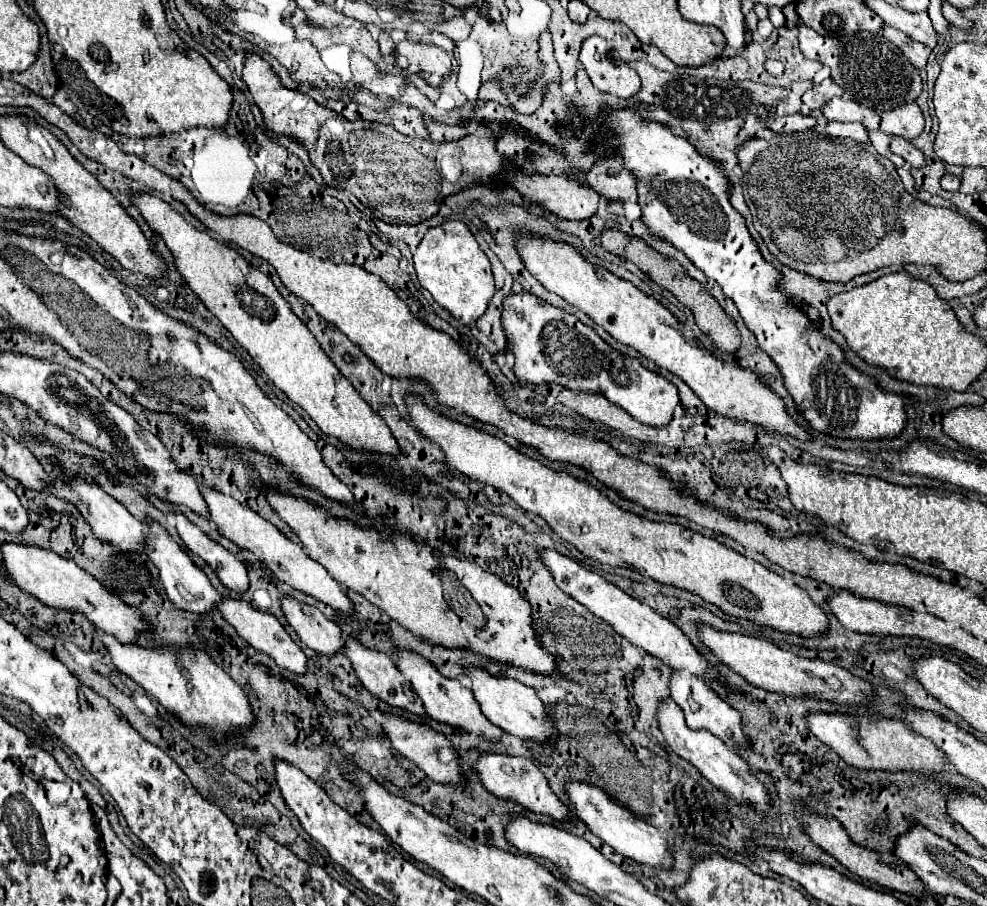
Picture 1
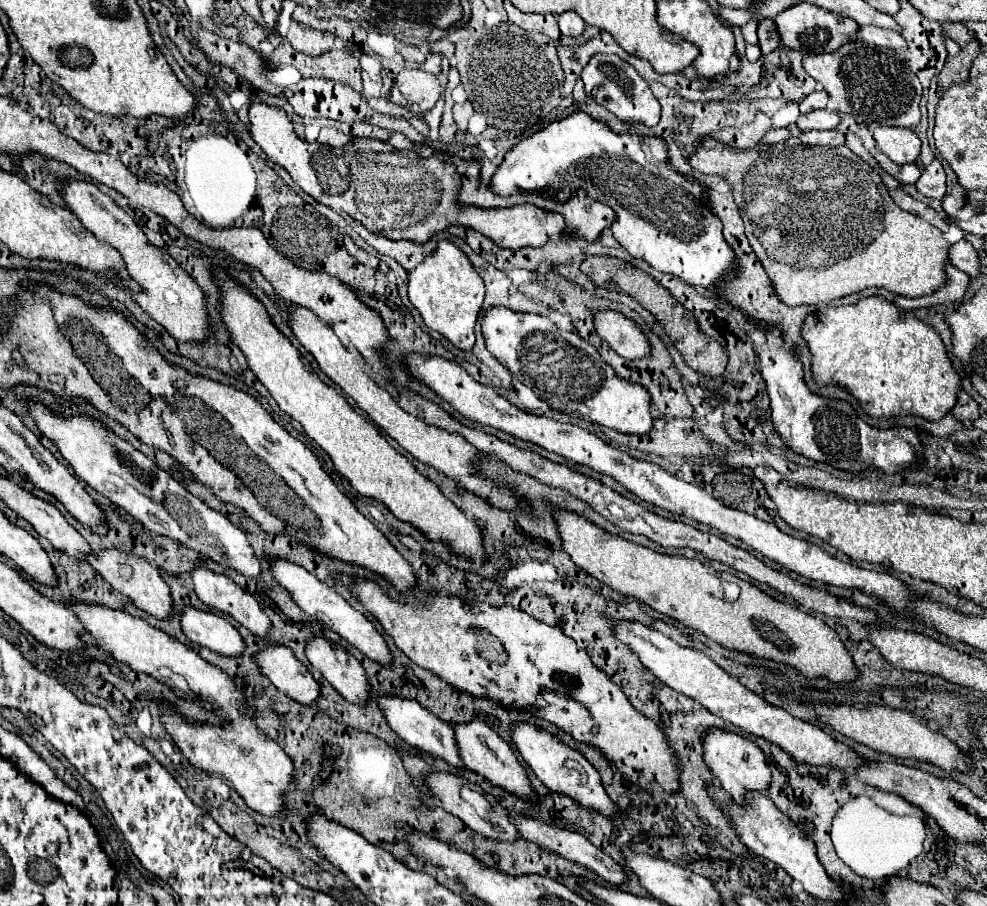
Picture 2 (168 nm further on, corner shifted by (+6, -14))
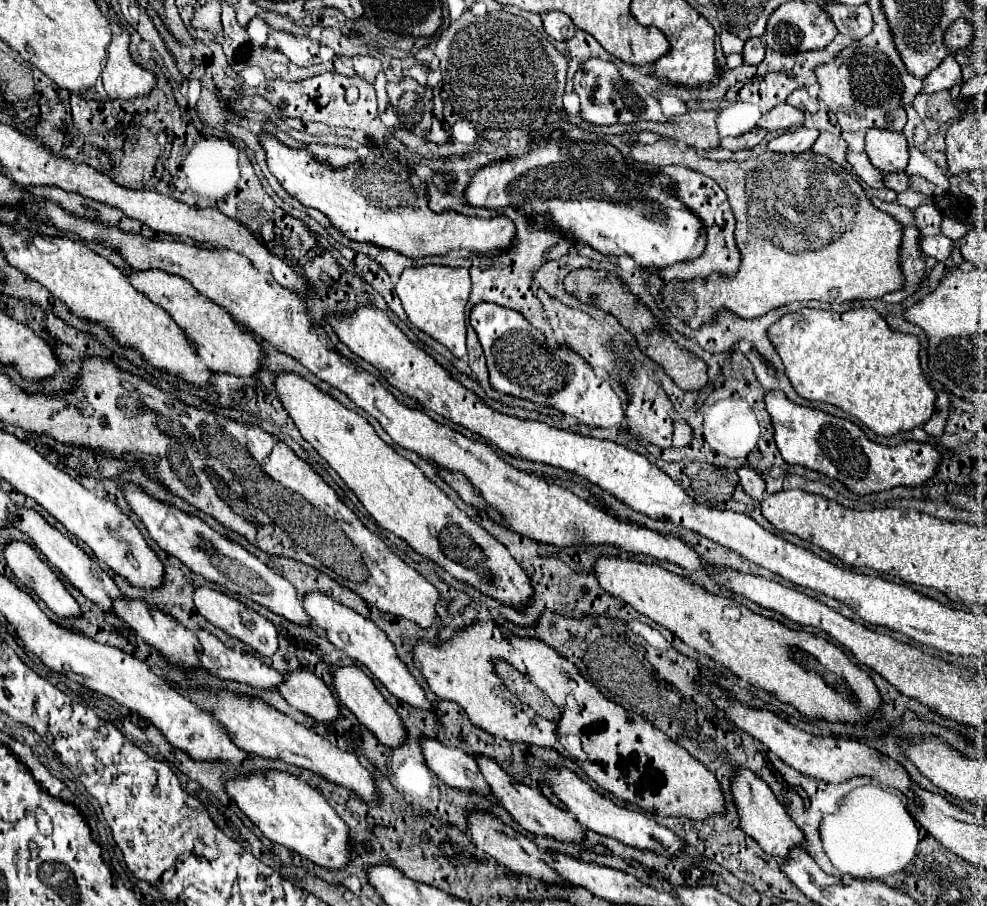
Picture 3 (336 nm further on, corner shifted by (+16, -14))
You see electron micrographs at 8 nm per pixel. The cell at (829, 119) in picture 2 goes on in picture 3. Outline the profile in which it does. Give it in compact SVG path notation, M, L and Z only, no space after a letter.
M778 104L770 112L762 114L762 118L756 122L756 126L772 132L772 130L788 130L800 122L804 122L804 114L800 110L792 108L790 104Z

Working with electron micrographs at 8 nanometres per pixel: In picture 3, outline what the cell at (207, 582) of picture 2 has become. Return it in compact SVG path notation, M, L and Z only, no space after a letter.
M206 586L198 588L194 592L194 602L196 602L196 608L198 612L214 626L222 628L230 638L236 638L240 640L242 644L246 644L248 648L256 650L260 656L272 656L276 650L278 650L278 632L274 628L274 624L270 620L266 620L264 616L260 616L258 612L250 610L248 606L244 606L242 602L222 594L222 592L216 592L216 590L210 590Z

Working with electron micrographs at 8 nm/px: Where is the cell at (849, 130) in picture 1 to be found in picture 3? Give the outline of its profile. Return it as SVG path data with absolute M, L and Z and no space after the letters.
M814 128L790 130L790 132L770 140L768 142L768 152L774 152L774 154L800 154L800 152L806 152L814 144L816 136L818 136L818 130L814 130Z

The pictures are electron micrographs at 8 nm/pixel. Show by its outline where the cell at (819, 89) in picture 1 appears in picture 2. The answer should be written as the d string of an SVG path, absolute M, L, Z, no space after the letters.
M816 90L812 94L808 94L802 102L800 102L800 114L806 114L810 110L820 110L820 108L826 108L828 104L828 92L824 90Z

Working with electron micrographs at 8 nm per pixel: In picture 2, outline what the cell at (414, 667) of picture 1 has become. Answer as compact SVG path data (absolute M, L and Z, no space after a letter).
M474 718L466 724L450 724L450 726L456 734L456 748L458 748L458 756L462 758L464 766L468 766L470 770L488 778L494 786L500 786L512 794L522 796L522 798L532 798L532 800L536 798L522 764L518 762L516 756L512 756L512 748L504 746L504 740L498 738L498 734L486 722Z

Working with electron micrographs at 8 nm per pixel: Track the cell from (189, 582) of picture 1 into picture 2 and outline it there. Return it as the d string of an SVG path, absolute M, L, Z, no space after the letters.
M186 604L180 612L180 626L188 640L206 646L224 656L238 656L244 650L244 642L236 628L222 616L198 610Z

